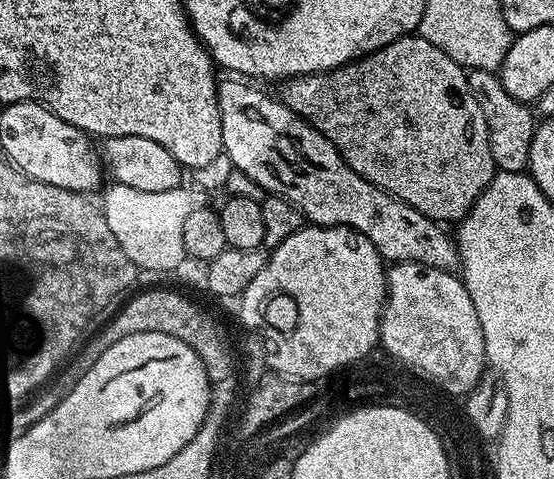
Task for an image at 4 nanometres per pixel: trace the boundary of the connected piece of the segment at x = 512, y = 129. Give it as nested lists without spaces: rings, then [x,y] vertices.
[[[472,69],[468,72],[468,86],[479,102],[487,121],[489,146],[494,166],[505,173],[522,173],[528,168],[530,145],[537,121],[532,108],[507,94],[500,76],[490,69]]]

